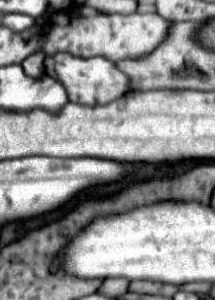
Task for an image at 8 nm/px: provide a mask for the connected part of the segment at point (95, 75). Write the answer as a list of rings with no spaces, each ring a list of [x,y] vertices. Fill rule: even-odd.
[[[59,52],[59,54],[49,56],[49,58],[53,58],[57,80],[65,86],[69,100],[75,104],[87,104],[87,106],[107,104],[107,102],[113,102],[113,100],[131,92],[129,76],[125,72],[121,72],[115,66],[115,62],[109,62],[107,58],[101,58],[101,56],[77,58],[77,56],[65,54],[65,52]]]

